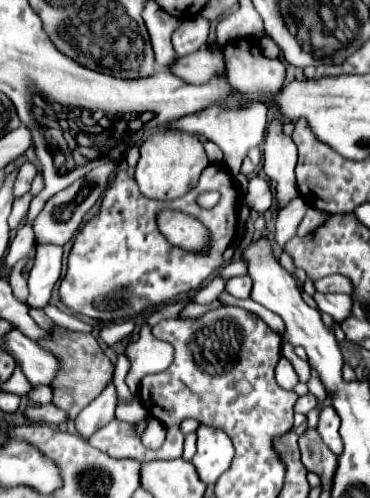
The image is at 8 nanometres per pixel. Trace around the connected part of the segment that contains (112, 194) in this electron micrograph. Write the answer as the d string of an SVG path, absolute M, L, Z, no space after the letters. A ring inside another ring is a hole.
M210 163L202 171L198 185L190 189L186 197L178 197L170 203L142 197L134 177L130 177L124 169L118 169L100 199L98 213L76 233L72 243L66 275L60 283L64 307L94 321L122 321L200 289L200 285L208 281L224 263L224 251L232 243L238 225L238 201L242 201L242 195L222 163ZM212 189L222 193L220 203L212 209L198 207L196 197ZM166 207L190 213L210 229L212 249L208 255L182 251L166 241L156 227L156 213Z

